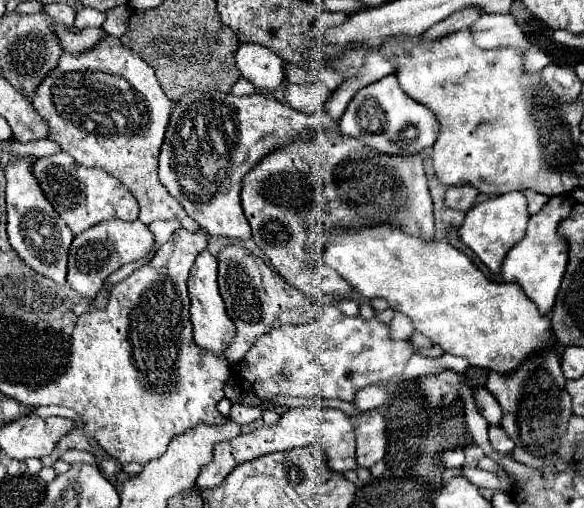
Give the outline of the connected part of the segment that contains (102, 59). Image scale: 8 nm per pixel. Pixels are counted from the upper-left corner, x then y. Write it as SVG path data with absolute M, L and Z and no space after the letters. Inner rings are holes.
M109 36L109 40L103 40L103 46L99 46L99 50L91 50L91 54L61 54L57 68L51 70L35 88L33 108L49 122L49 140L57 142L63 152L71 154L79 166L105 170L125 188L129 188L129 192L139 202L138 219L141 222L149 225L157 220L175 219L181 222L187 232L199 230L199 224L195 224L195 220L185 214L183 206L169 196L157 178L157 158L169 126L173 100L165 96L155 78L155 72L131 48L123 46L119 38Z

